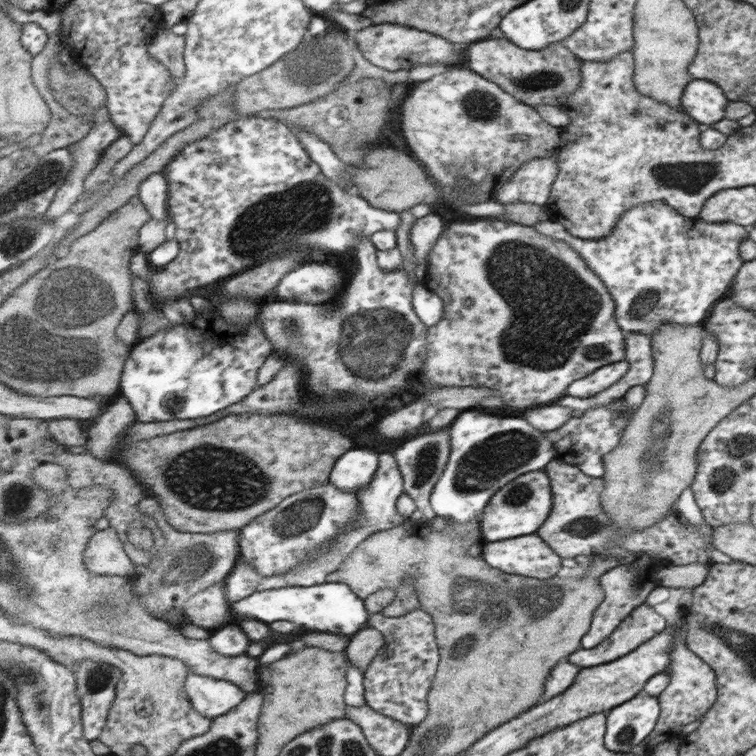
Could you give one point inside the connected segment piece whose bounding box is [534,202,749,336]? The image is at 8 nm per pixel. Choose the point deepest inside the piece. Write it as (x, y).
(661, 268)

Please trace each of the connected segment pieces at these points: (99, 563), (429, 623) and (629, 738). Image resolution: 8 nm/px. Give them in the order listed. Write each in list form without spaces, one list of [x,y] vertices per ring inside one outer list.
[[[114,527],[98,531],[86,552],[88,567],[93,572],[106,576],[136,576],[137,566],[132,562],[126,547]]]
[[[422,609],[400,617],[386,617],[378,611],[370,611],[366,626],[379,630],[385,640],[364,674],[366,704],[402,724],[411,727],[420,724],[431,712],[429,696],[435,686],[433,678],[440,658],[433,618]]]
[[[645,691],[614,707],[608,713],[605,747],[612,752],[628,754],[653,731],[659,716],[657,696]]]

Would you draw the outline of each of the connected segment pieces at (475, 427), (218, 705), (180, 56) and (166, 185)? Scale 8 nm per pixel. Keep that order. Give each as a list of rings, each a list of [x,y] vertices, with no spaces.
[[[476,408],[461,411],[449,426],[453,430],[452,455],[430,498],[433,511],[446,520],[480,522],[492,495],[508,482],[548,466],[556,458],[545,433],[520,416],[496,416]]]
[[[190,667],[188,691],[198,712],[208,718],[216,718],[238,706],[247,695],[240,687],[228,681],[216,682],[200,675]]]
[[[165,29],[153,38],[150,52],[171,70],[174,77],[182,80],[187,73],[186,49],[186,36],[178,36],[174,30]]]
[[[166,172],[153,173],[144,181],[139,197],[156,220],[167,220],[169,212],[169,192],[171,186]]]

